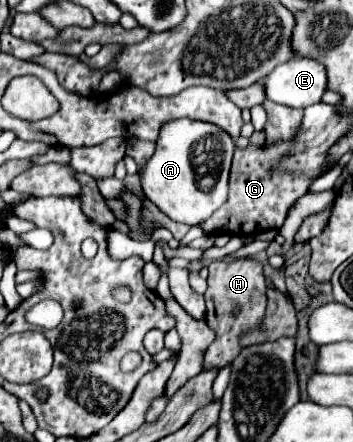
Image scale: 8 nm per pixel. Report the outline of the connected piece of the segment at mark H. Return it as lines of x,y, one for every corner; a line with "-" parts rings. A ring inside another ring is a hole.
241,258
235,262
211,262
209,264
209,278
207,278
207,324
215,330
217,338
205,352
205,370
207,368
223,368
227,362
235,360
241,352
241,336
243,332
251,332
259,328
267,310
267,288
263,278
263,264
257,258

